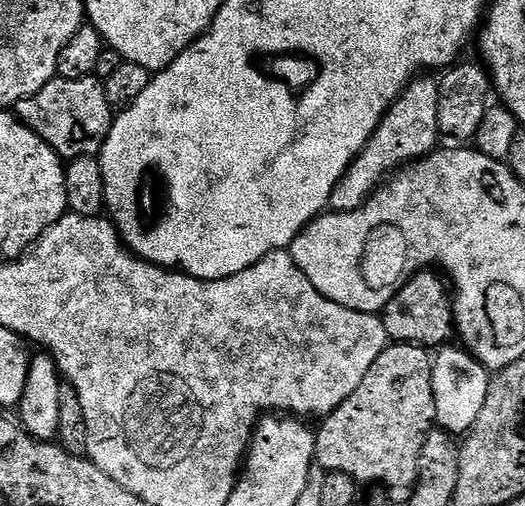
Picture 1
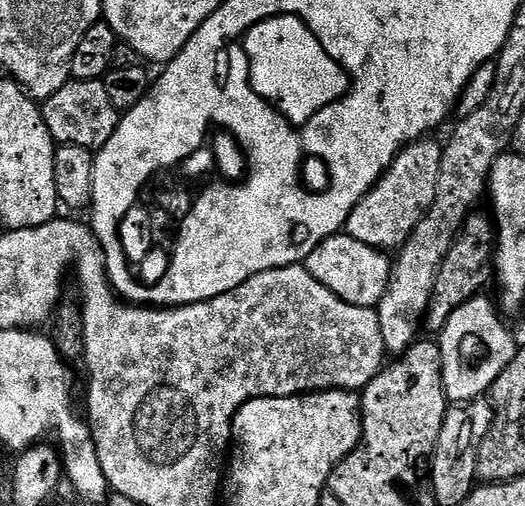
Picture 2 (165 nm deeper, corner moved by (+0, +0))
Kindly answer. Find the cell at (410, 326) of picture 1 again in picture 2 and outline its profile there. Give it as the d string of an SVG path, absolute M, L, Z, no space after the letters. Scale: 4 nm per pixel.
M473 211L464 221L463 228L452 244L449 253L446 254L439 270L437 270L436 284L433 287L432 299L429 302L428 310L423 315L422 324L429 328L432 334L443 332L450 314L458 310L466 301L471 300L484 287L488 280L494 276L494 253L496 250L496 230L491 215Z

